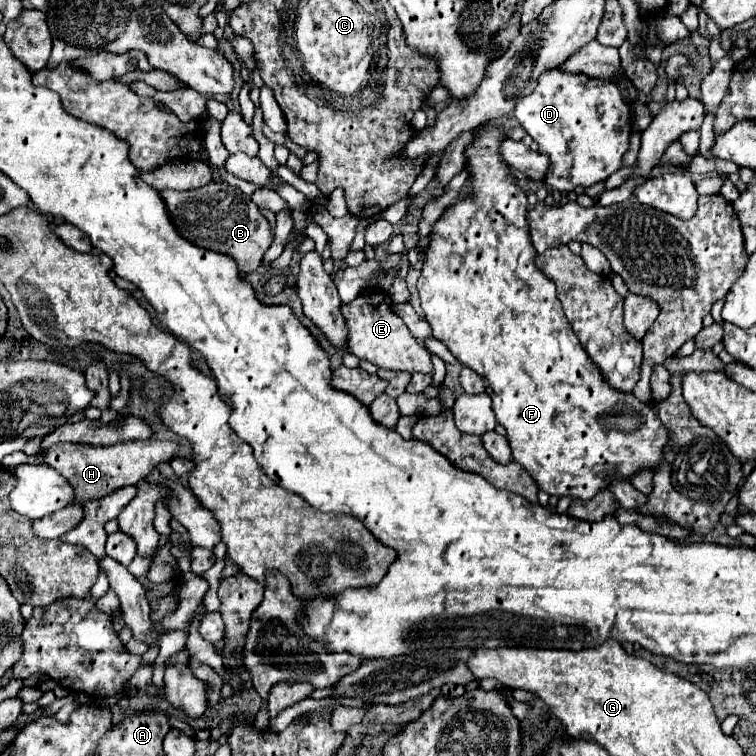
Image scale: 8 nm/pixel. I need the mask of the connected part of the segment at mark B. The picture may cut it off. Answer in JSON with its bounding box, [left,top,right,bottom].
[161,183,273,273]

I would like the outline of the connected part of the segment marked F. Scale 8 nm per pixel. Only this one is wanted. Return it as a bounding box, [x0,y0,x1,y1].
[417,127,667,499]

